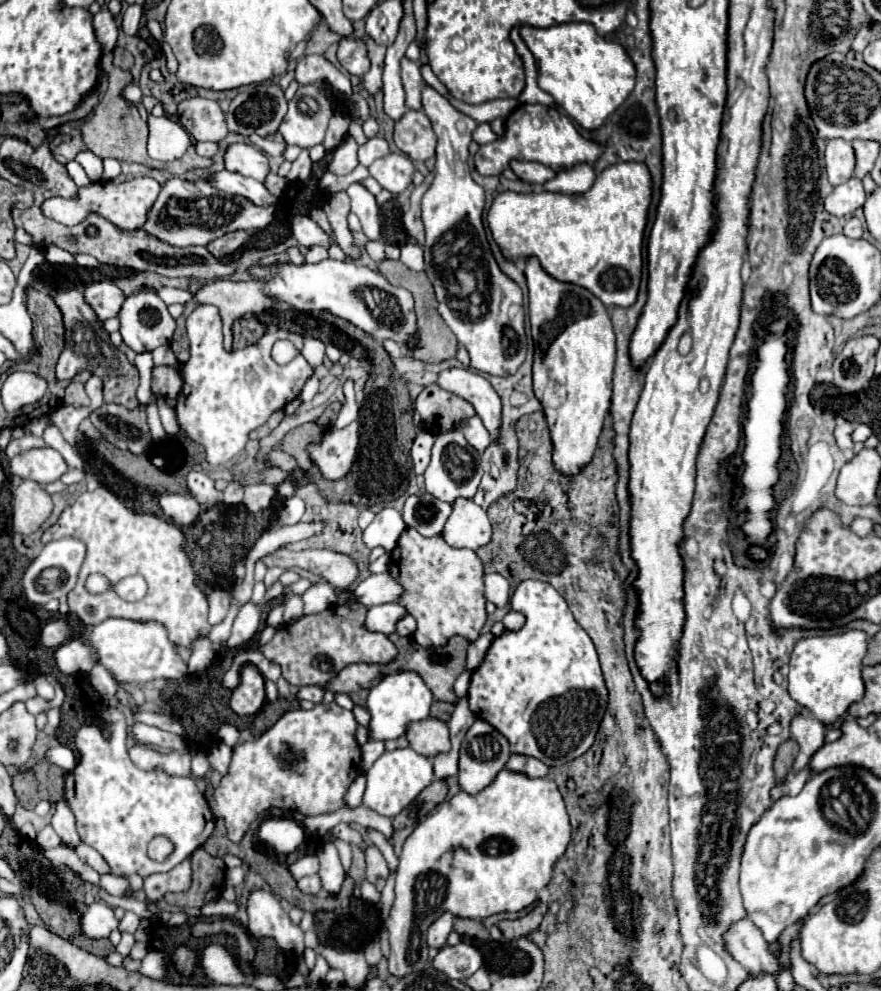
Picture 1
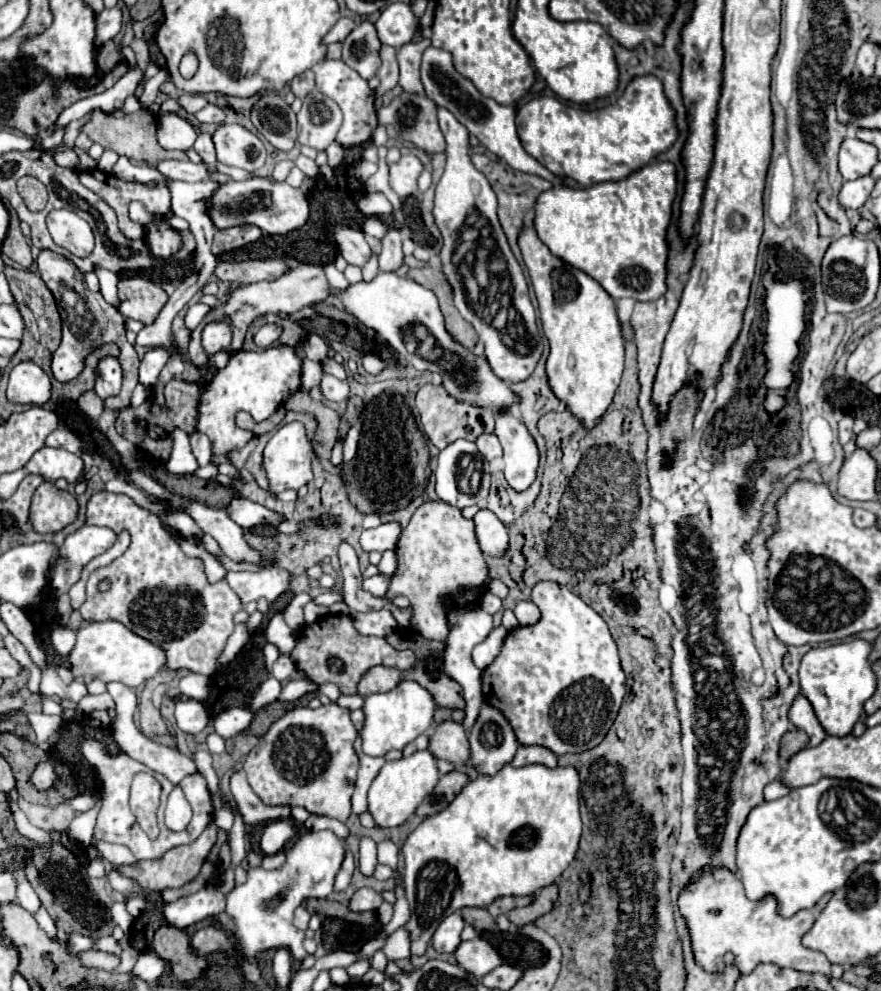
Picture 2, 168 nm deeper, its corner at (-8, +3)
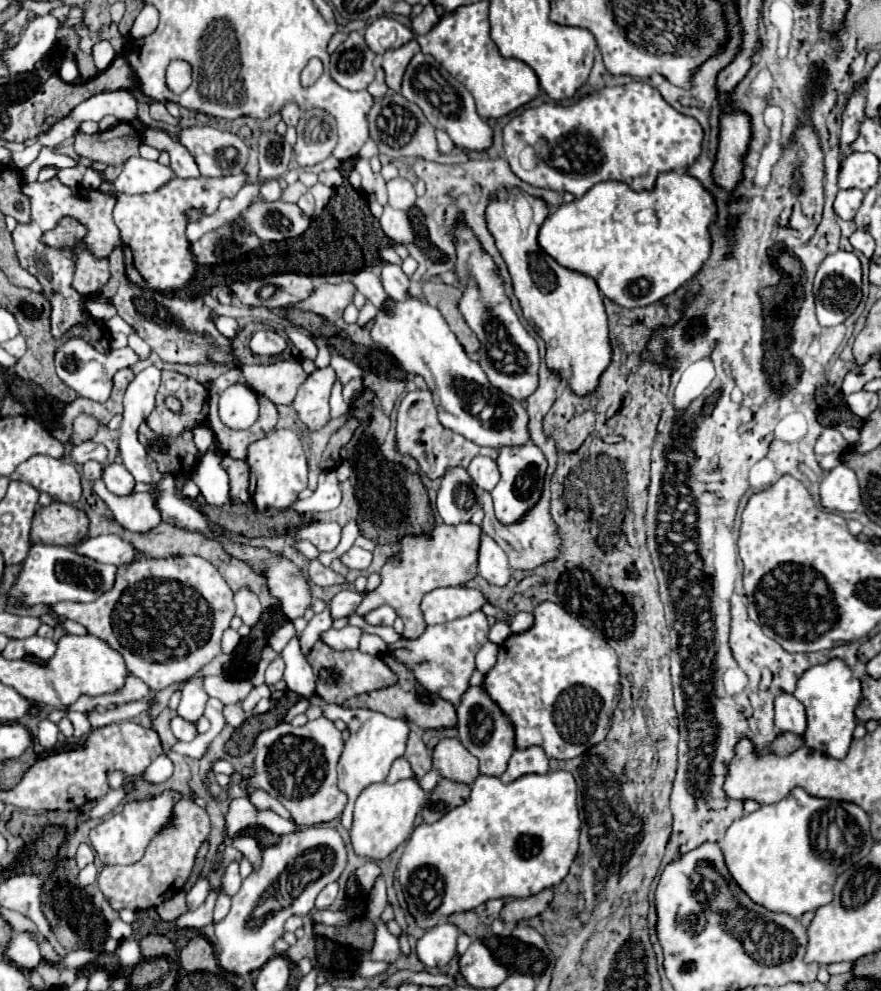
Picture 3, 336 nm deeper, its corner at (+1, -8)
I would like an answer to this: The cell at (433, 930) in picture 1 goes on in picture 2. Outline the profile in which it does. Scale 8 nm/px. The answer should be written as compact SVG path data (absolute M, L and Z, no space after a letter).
M451 913L449 917L445 917L431 939L433 949L437 953L453 953L461 943L459 935L461 935L463 927L465 927L465 921L461 919L459 913Z

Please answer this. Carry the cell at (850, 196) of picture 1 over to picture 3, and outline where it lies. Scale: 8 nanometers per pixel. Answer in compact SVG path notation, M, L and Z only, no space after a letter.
M850 188L850 190L840 190L836 200L834 200L834 212L842 218L842 220L852 220L862 204L864 192Z

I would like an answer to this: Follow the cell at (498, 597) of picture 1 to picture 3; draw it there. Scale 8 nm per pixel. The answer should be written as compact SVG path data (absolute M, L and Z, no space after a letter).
M498 620L490 628L490 642L494 642L494 644L502 644L508 636L510 636L510 626L506 622L502 622L502 620Z

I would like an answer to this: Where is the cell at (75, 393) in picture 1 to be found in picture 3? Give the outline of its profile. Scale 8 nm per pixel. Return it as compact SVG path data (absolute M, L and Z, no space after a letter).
M80 414L76 420L74 420L74 428L72 428L72 444L80 444L84 440L90 440L96 430L98 430L100 422L88 414Z

